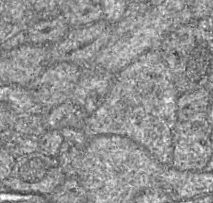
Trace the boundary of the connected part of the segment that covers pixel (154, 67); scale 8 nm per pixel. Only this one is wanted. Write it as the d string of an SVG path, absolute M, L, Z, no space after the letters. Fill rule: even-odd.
M157 48L151 49L117 73L103 103L85 118L82 130L88 139L99 135L127 137L144 147L163 167L173 161L173 130L177 124L179 93L171 72Z

